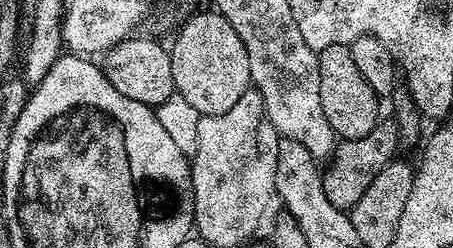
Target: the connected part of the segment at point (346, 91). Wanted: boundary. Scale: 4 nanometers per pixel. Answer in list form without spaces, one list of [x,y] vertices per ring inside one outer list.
[[[347,44],[326,46],[326,50],[319,52],[320,58],[320,93],[322,94],[322,114],[326,114],[326,122],[336,131],[340,140],[366,138],[370,130],[382,119],[380,113],[381,97],[370,90],[370,82],[362,78],[358,65],[350,55]]]

